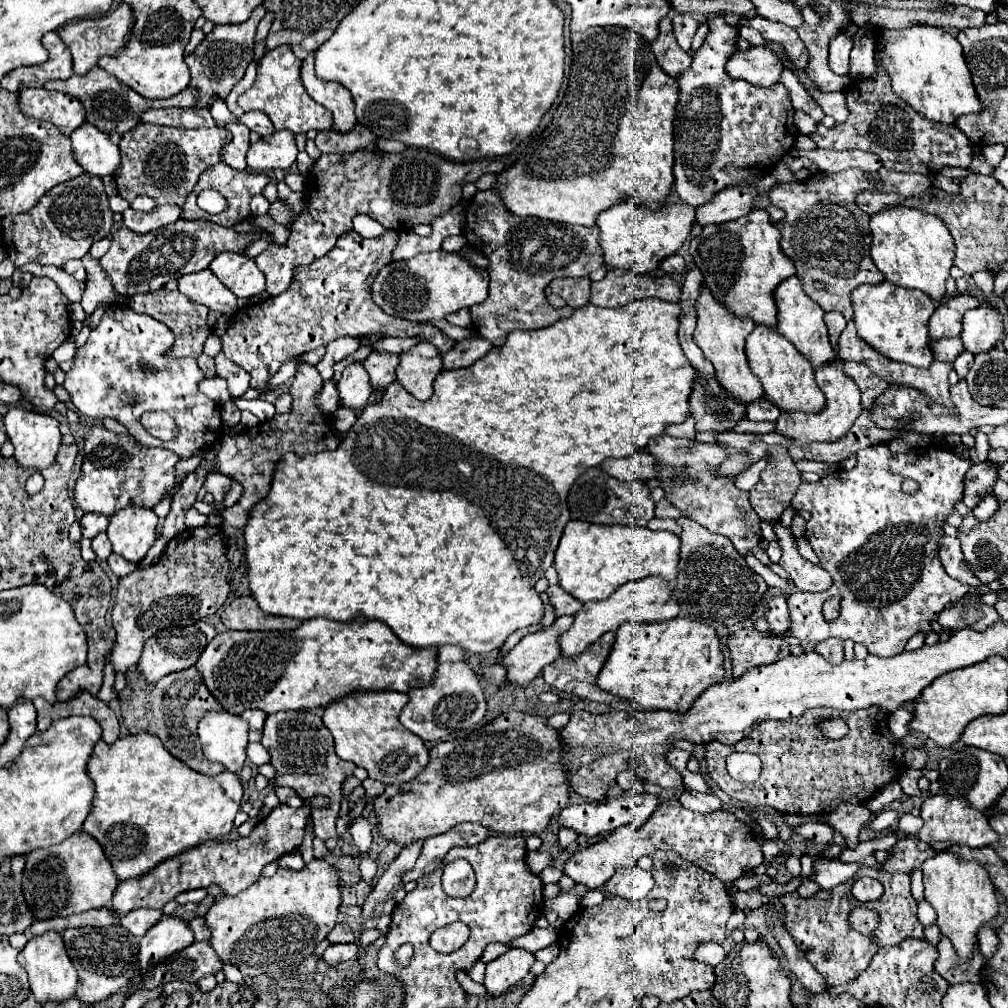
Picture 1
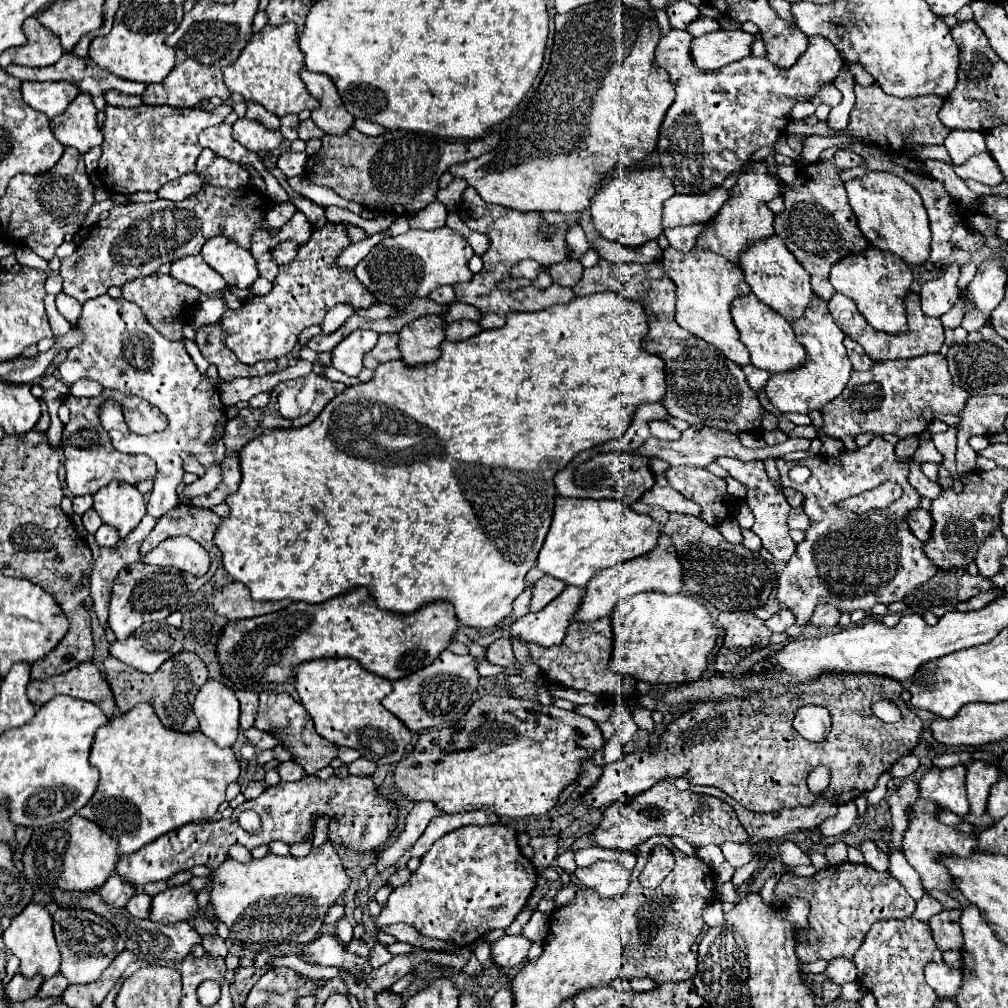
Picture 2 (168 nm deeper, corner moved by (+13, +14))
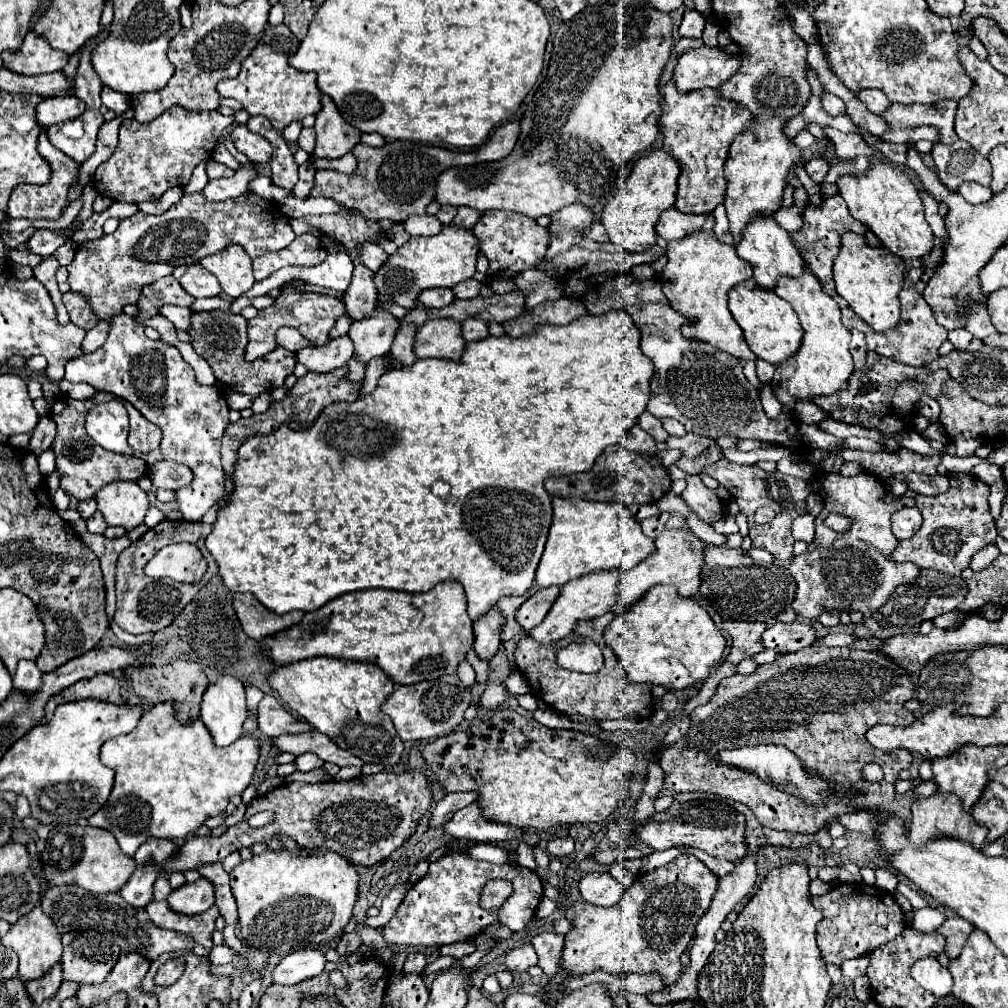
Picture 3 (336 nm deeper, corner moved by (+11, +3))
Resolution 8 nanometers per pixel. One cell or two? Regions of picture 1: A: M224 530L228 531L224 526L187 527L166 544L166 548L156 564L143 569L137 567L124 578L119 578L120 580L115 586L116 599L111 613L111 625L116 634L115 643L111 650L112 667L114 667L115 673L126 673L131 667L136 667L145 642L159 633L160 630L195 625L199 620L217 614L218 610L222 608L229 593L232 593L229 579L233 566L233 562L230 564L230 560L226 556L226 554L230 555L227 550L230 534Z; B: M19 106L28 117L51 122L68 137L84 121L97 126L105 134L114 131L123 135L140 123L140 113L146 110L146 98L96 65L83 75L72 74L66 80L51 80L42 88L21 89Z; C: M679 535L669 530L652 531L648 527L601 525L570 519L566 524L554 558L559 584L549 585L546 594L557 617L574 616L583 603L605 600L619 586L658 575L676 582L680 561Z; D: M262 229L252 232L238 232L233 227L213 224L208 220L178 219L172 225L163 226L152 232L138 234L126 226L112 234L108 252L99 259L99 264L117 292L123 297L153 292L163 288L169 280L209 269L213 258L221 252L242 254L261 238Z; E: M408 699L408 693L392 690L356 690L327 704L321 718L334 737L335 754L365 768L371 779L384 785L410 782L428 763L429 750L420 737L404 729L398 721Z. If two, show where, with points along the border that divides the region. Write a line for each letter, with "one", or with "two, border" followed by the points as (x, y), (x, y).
A: one
B: two, border (43, 87), (62, 91), (75, 97), (84, 108), (86, 120)
C: two, border (558, 585), (570, 593), (582, 603)
D: one
E: one

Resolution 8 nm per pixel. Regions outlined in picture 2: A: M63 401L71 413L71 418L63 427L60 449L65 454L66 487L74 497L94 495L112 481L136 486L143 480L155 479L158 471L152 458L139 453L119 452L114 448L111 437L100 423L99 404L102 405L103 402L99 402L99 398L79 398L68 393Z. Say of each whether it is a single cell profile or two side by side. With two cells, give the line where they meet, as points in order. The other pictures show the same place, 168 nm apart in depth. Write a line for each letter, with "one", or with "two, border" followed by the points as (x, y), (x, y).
A: one

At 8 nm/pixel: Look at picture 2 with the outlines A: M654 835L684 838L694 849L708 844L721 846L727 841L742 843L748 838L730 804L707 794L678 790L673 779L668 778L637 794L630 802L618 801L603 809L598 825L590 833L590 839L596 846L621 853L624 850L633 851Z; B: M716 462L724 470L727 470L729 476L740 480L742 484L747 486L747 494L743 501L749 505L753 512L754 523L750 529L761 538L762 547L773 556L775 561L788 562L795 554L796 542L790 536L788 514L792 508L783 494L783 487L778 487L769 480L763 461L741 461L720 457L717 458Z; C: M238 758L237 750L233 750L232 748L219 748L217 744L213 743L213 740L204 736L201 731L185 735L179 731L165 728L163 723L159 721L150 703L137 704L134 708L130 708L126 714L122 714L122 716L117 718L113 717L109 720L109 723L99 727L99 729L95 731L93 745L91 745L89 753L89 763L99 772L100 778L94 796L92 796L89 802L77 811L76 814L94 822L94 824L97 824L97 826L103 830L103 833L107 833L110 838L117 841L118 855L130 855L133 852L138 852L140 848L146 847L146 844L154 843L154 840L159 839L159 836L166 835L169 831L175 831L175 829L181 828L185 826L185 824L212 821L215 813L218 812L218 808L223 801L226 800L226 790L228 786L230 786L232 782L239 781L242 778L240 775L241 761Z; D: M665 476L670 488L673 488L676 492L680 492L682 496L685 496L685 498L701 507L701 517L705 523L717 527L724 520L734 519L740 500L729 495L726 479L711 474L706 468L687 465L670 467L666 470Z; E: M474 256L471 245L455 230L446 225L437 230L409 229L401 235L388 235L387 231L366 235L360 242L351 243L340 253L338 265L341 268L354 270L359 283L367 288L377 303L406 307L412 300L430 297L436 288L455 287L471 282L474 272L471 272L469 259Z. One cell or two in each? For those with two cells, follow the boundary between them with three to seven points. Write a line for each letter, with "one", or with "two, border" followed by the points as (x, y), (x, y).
A: one
B: one
C: one
D: one
E: two, border (387, 234), (384, 239), (364, 255), (354, 266), (354, 269)

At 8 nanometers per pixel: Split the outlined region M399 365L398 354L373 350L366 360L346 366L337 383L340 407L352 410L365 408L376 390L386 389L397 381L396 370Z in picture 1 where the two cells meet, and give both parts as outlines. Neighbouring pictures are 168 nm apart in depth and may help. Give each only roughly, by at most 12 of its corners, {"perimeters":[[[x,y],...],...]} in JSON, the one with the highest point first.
{"perimeters":[[[373,350],[363,365],[376,391],[397,381],[398,354]],[[363,361],[346,366],[340,407],[365,408],[375,393]]]}

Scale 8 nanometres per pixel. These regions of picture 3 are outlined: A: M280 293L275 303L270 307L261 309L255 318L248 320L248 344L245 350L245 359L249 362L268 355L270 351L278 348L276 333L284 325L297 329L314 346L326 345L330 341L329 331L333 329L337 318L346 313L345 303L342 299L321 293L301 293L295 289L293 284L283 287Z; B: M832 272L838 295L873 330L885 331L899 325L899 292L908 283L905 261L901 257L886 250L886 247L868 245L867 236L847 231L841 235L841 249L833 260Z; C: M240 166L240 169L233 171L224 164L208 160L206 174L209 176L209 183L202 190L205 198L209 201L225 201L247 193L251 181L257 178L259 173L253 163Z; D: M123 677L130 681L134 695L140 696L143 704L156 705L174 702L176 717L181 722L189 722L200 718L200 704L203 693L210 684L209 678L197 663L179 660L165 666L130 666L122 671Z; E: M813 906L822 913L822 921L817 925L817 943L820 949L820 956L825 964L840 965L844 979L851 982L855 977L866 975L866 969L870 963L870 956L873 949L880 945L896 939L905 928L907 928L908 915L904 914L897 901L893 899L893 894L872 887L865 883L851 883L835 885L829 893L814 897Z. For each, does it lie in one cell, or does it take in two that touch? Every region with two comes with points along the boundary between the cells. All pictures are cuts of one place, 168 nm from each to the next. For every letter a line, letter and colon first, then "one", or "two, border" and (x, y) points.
A: one
B: one
C: two, border (235, 171), (228, 177), (209, 180)
D: one
E: two, border (871, 950), (869, 949), (855, 958), (846, 959), (841, 965)

